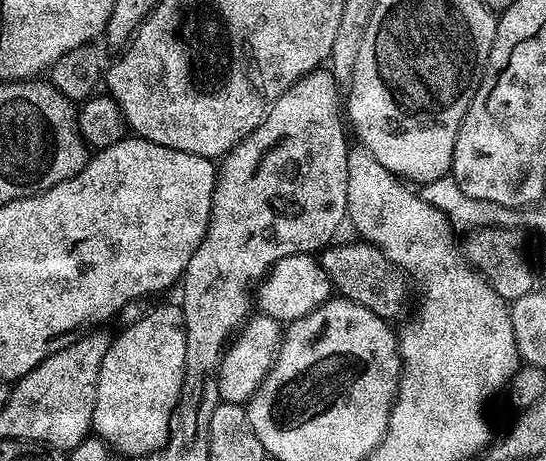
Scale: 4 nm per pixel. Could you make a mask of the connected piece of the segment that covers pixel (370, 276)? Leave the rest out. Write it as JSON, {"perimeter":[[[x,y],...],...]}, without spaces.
{"perimeter":[[[355,241],[349,242],[348,245],[332,243],[322,250],[321,264],[325,275],[331,280],[338,296],[346,297],[348,301],[361,307],[369,307],[369,311],[381,318],[392,319],[391,317],[402,311],[403,300],[407,297],[408,282],[405,280],[405,274],[376,245]]]}

